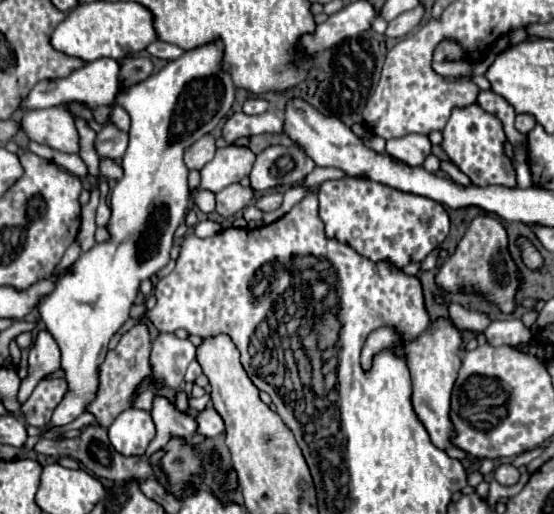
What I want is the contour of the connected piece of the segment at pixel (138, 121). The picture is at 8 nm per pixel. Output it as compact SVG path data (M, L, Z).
M220 39L184 51L178 59L164 65L158 73L150 75L146 81L120 87L110 105L100 106L93 112L95 121L103 123L112 107L120 105L130 115L132 127L128 133L130 135L128 149L122 157L124 177L118 181L118 185L112 191L112 219L108 225L112 239L108 243L98 243L90 251L82 253L78 261L70 267L70 271L56 281L54 291L48 297L44 297L38 305L46 329L50 331L50 335L60 347L62 371L68 383L66 397L54 409L50 425L72 423L78 415L86 411L86 405L94 401L94 393L98 391L98 367L106 357L108 341L130 317L128 311L138 295L140 281L150 279L152 275L156 275L158 269L162 269L170 261L174 231L184 221L188 209L190 189L188 189L188 167L184 165L184 151L194 141L210 133L226 117L226 113L234 103L236 87L232 83L230 73L226 73L222 67L222 57L224 57L224 45Z

